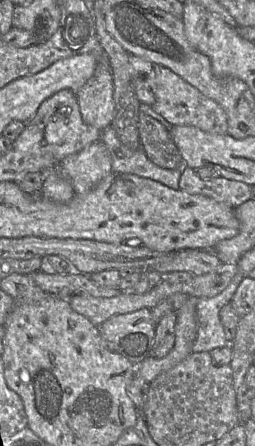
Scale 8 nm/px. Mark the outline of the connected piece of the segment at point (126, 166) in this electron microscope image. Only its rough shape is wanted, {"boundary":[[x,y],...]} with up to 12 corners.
{"boundary":[[113,126],[102,131],[114,172],[179,189],[182,171],[158,166],[143,146],[123,146]]}

